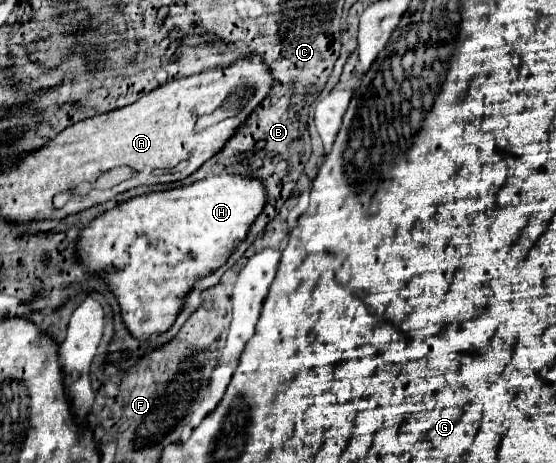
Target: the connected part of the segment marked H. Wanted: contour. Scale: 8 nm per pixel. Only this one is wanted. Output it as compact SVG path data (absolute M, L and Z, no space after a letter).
M213 175L193 185L133 197L97 215L79 233L75 253L83 267L91 275L101 277L109 291L117 297L121 317L129 333L139 341L147 341L149 337L171 329L179 311L183 309L183 299L191 293L193 285L225 265L237 245L245 241L265 203L267 191L261 179L253 179L249 175Z

